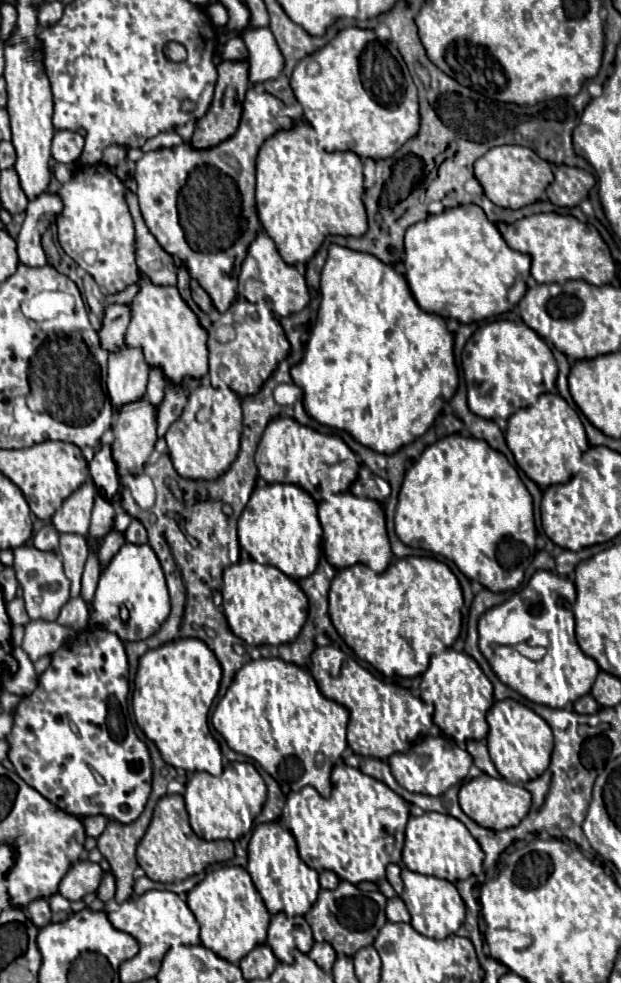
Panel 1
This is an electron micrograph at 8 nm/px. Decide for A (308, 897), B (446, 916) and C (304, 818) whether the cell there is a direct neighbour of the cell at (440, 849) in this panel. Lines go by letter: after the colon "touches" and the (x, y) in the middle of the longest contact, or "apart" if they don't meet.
A: apart
B: touches (428, 874)
C: touches (403, 839)

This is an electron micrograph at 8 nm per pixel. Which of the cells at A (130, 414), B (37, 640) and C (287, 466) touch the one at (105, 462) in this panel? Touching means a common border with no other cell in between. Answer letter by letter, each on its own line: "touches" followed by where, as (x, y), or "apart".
A: touches (114, 460)
B: apart
C: apart

